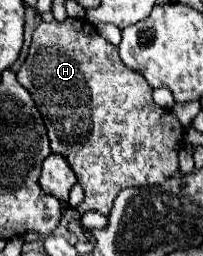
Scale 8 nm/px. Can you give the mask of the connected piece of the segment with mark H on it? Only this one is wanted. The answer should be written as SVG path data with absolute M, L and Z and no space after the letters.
M67 17L61 23L41 23L33 33L29 55L21 65L17 79L35 99L47 127L51 151L59 151L69 167L81 167L77 179L81 179L81 187L85 189L85 201L77 207L79 213L97 211L107 215L119 191L127 187L161 185L179 171L177 153L183 145L183 125L177 117L167 117L167 111L155 105L151 97L153 89L145 83L145 77L125 67L117 47L107 43L89 21Z

